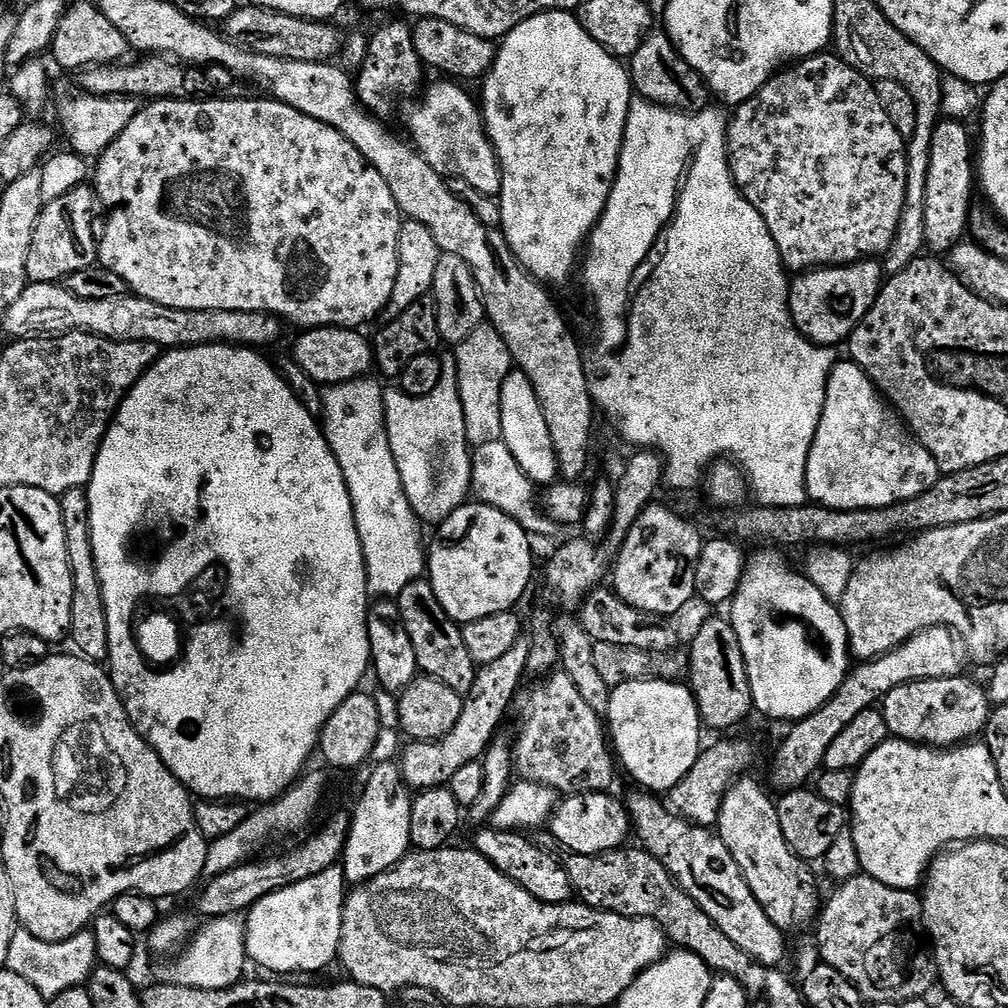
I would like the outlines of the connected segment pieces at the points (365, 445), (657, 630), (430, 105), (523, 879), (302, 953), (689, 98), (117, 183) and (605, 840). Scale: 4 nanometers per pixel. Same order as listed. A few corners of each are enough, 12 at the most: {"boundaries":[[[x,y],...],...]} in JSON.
{"boundaries":[[[373,378],[323,393],[368,591],[426,572],[422,521],[390,450]],[[611,587],[578,608],[592,640],[671,652],[665,617],[638,610]],[[456,82],[432,84],[408,116],[435,172],[486,198],[500,162],[481,109]],[[475,829],[482,858],[547,904],[573,899],[563,859],[520,830]],[[339,864],[253,904],[248,960],[280,974],[339,957]],[[653,31],[630,58],[633,89],[675,112],[709,107],[710,89],[672,37]],[[154,100],[98,263],[174,310],[359,329],[402,213],[280,100]],[[577,792],[557,803],[552,836],[597,856],[630,836],[623,799]]]}

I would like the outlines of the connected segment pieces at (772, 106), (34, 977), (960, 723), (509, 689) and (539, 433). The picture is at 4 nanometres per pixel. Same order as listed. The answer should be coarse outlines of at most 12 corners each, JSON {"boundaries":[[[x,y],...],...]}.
{"boundaries":[[[839,55],[777,72],[728,166],[792,274],[880,258],[906,138]],[[20,926],[7,971],[44,997],[87,985],[95,931],[46,942]],[[963,675],[882,701],[897,740],[950,748],[988,727],[990,697]],[[531,641],[481,665],[462,718],[412,740],[398,763],[409,789],[446,786],[483,757],[521,689]],[[503,380],[501,440],[537,486],[559,477],[533,383]]]}

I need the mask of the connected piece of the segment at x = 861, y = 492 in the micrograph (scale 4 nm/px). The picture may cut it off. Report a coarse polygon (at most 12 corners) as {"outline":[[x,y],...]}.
{"outline":[[850,358],[828,379],[808,500],[889,508],[941,475]]}

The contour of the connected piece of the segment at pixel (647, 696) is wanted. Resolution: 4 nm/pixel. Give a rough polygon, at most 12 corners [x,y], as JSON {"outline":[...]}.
{"outline":[[612,689],[606,732],[633,785],[668,794],[702,751],[692,689]]}

